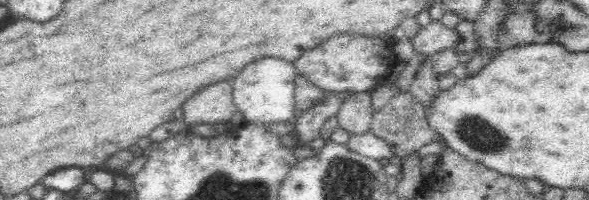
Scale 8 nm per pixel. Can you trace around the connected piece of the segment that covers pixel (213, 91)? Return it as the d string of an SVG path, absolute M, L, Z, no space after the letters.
M229 80L215 82L195 92L183 106L184 120L191 124L227 123L236 113Z

